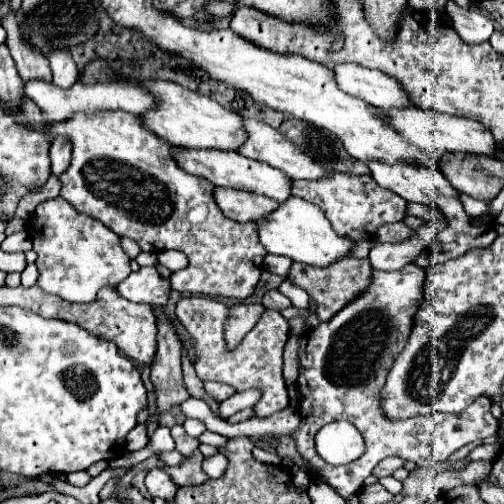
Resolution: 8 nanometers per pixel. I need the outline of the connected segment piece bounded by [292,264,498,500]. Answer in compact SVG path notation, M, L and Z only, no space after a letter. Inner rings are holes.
M414 264L396 272L374 270L372 286L356 298L356 302L350 302L332 320L308 330L300 338L300 370L296 380L296 388L300 392L300 426L294 430L292 438L304 464L314 468L314 476L332 486L344 500L354 496L362 488L364 478L372 474L374 466L388 456L412 460L422 468L432 468L438 462L448 460L458 448L494 436L498 430L498 420L490 414L492 402L488 402L488 398L478 398L460 414L434 412L432 416L400 422L388 422L388 418L380 414L378 396L384 386L388 366L392 366L392 358L396 358L408 342L414 314L420 308L422 286L424 270ZM336 420L348 420L354 424L366 442L364 454L346 466L326 464L314 448L316 432Z

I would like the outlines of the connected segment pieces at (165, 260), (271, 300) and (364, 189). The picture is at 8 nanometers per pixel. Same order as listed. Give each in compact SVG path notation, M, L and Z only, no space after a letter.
M176 250L158 252L158 262L162 266L166 266L170 272L176 272L176 270L182 270L182 268L188 266L188 258L182 252L176 252Z
M268 290L262 298L262 304L264 308L272 308L272 310L282 310L282 308L288 308L290 302L284 294L280 294L278 290Z
M338 172L336 178L322 178L320 182L294 182L292 190L296 196L320 206L326 218L332 222L332 228L354 242L372 240L378 226L404 220L406 216L404 198L378 186L372 176L350 176Z

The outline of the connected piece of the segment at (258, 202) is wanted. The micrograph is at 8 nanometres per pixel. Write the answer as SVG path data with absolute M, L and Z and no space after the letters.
M216 188L214 196L220 210L230 220L236 220L236 222L256 222L278 208L276 200L268 196L252 194L252 192L242 192L242 190Z

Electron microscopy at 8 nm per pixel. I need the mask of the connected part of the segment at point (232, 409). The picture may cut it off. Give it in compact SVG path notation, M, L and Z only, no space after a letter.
M244 390L244 392L236 392L234 396L230 396L228 400L224 400L220 404L220 414L224 418L230 418L232 414L244 410L244 408L252 408L256 406L256 402L260 400L262 392L260 390Z

